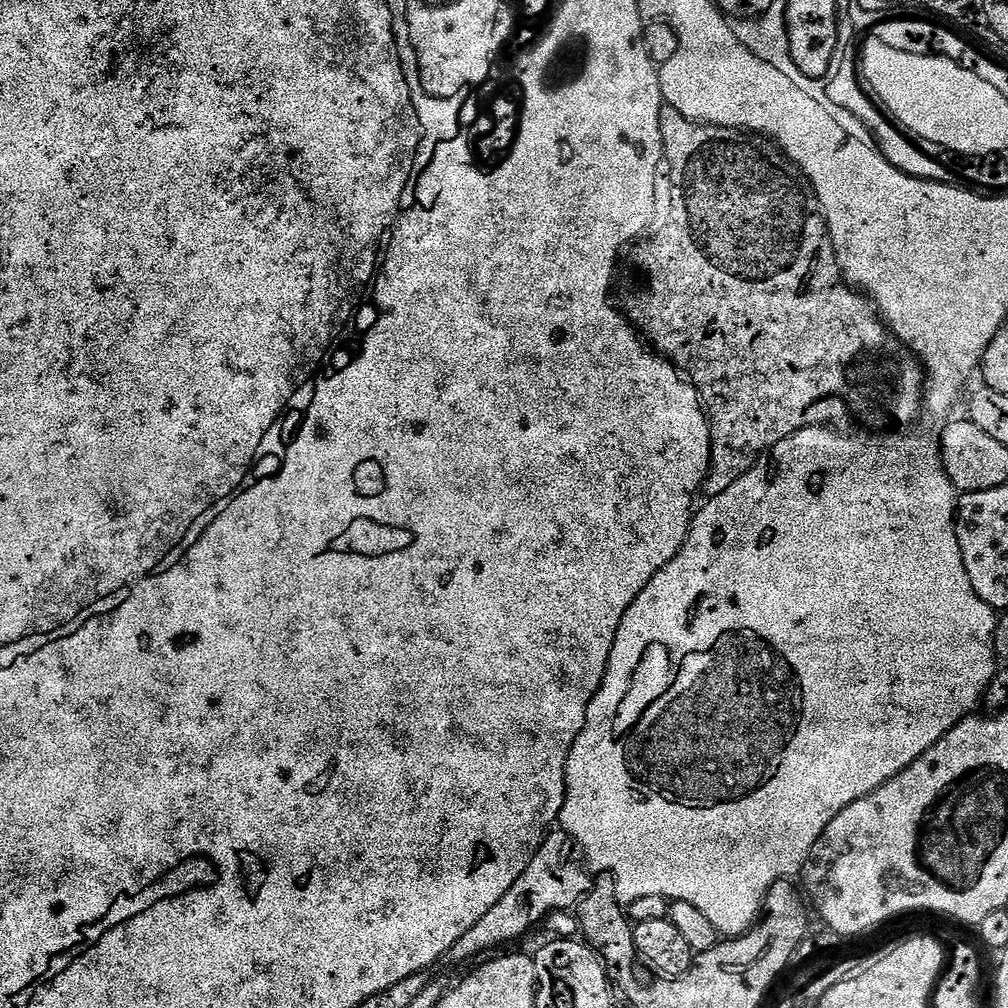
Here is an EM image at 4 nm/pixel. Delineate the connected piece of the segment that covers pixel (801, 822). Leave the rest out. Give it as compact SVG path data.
M821 426L821 427L818 427L818 428L803 428L803 429L802 429L802 430L798 430L798 431L797 431L797 432L795 432L795 433L794 433L794 434L790 434L790 435L789 435L789 436L787 436L787 437L786 437L786 438L782 438L782 442L778 442L778 443L777 443L777 444L775 444L775 446L774 446L774 447L773 447L773 448L770 448L770 449L768 449L768 451L767 451L767 452L765 452L765 453L763 453L763 455L761 455L761 456L760 456L760 457L759 457L759 459L757 459L757 460L756 460L756 461L755 461L755 463L753 463L753 466L752 466L752 469L750 469L750 470L749 470L749 472L747 472L747 473L746 473L746 474L742 474L742 475L741 475L741 476L740 476L740 477L739 477L739 478L737 478L737 479L736 479L736 480L735 480L735 482L734 482L734 483L733 483L733 484L731 484L731 485L730 485L730 486L729 486L729 487L728 487L728 488L727 488L727 489L726 489L726 490L722 490L722 491L721 491L721 492L717 492L717 493L715 493L715 495L713 495L713 496L712 496L712 497L711 497L711 499L709 499L709 500L712 500L712 501L710 501L710 502L709 502L709 504L708 504L708 505L706 505L706 506L705 506L705 508L704 508L704 509L702 509L702 510L701 510L701 512L699 512L699 511L697 511L697 512L696 512L696 513L695 513L695 515L693 515L693 518L692 518L692 523L691 523L691 524L689 524L689 525L688 525L688 536L687 536L687 537L686 537L686 539L684 539L684 545L682 545L682 546L681 546L681 547L680 547L680 549L679 549L679 550L678 550L678 554L677 554L677 555L676 555L676 556L675 556L675 558L674 558L674 559L672 559L672 561L670 561L670 562L669 562L669 563L668 563L668 565L667 565L667 566L666 566L666 567L665 567L665 568L660 568L660 569L659 569L659 570L658 570L658 572L657 572L657 573L656 573L656 574L654 574L654 576L653 576L653 577L652 577L652 578L650 578L650 582L649 582L649 583L648 583L648 584L647 584L647 586L645 586L645 588L644 588L644 589L643 589L643 590L641 590L641 592L640 592L640 593L639 593L639 594L638 594L638 596L637 596L637 597L636 597L636 598L634 598L634 602L633 602L633 603L632 603L632 604L631 604L631 606L629 606L629 608L628 608L628 609L627 609L627 610L626 610L626 614L625 614L625 615L624 615L624 617L623 617L623 618L622 618L622 622L621 622L621 623L620 623L620 625L619 625L619 626L618 626L618 634L617 634L617 635L616 635L616 637L615 637L615 638L614 638L614 644L613 644L613 646L612 646L612 649L611 649L611 650L610 650L610 658L609 658L609 659L608 659L608 665L607 665L607 666L606 666L606 672L605 672L605 674L604 674L604 677L603 677L603 678L602 678L602 682L601 682L601 683L600 683L600 685L599 685L599 686L598 686L598 690L597 690L597 691L596 691L596 693L595 693L595 694L594 694L594 696L593 696L593 698L592 698L592 701L593 701L593 703L594 703L594 706L593 706L593 707L591 707L591 708L588 708L588 709L587 709L587 710L586 710L586 716L585 716L585 722L584 722L584 724L583 724L583 725L581 725L581 727L580 727L580 733L579 733L579 734L578 734L578 736L577 736L577 738L576 738L576 741L575 741L575 742L574 742L574 746L573 746L573 747L572 747L572 749L571 749L571 750L570 750L570 754L569 754L569 755L568 755L568 761L567 761L567 762L566 762L566 770L565 770L565 771L564 771L564 805L563 805L563 806L562 806L562 808L561 808L561 810L560 810L560 819L559 819L559 821L558 821L558 824L559 824L559 827L560 827L560 828L561 828L561 829L563 829L563 831L565 831L565 832L567 832L567 834L568 834L568 839L569 839L569 840L571 840L571 841L572 841L572 843L573 843L573 845L575 845L575 847L576 847L576 848L577 848L577 849L579 849L579 851L580 851L580 848L581 848L581 850L582 850L582 851L584 851L584 856L585 856L585 858L584 858L584 857L583 857L583 859L584 859L584 860L585 860L585 861L587 861L587 863L588 863L588 864L589 864L589 865L591 865L591 867L592 867L592 868L593 868L593 869L595 869L595 868L594 868L594 867L596 867L596 868L597 868L597 869L596 869L596 870L595 870L595 871L596 871L596 872L597 872L597 873L600 873L600 874L607 874L607 875L610 875L610 876L612 876L612 877L613 877L613 878L614 878L614 882L615 882L615 883L616 883L616 897L617 897L617 898L618 898L618 902L619 902L619 903L620 903L620 904L621 904L621 905L622 905L622 906L627 906L627 905L629 905L629 904L633 904L633 903L634 903L634 902L638 902L638 898L650 898L650 897L651 897L651 896L663 896L663 897L664 897L664 899L665 899L665 900L667 900L667 901L669 901L669 902L671 902L671 901L673 901L673 900L681 900L681 901L682 901L682 902L690 902L690 906L694 906L694 907L695 907L695 908L696 908L696 909L698 909L698 910L702 910L702 914L706 914L706 919L707 919L707 921L709 921L709 922L710 922L710 926L714 926L714 927L715 927L715 928L716 928L716 931L717 931L717 933L719 933L719 935L720 935L720 936L721 936L721 937L724 937L724 938L735 938L735 937L737 937L737 936L743 936L743 935L744 935L744 933L745 933L745 932L747 932L747 931L748 931L748 929L749 929L749 928L751 928L751 927L753 927L753 925L755 925L755 924L756 924L756 923L757 923L757 920L758 920L758 917L759 917L759 916L760 916L760 915L761 915L761 912L762 912L762 909L763 909L763 906L764 906L764 899L766 899L766 898L767 898L767 897L768 897L768 891L769 891L769 890L770 890L770 886L774 886L774 882L778 882L778 881L779 881L779 880L787 880L787 879L789 879L789 878L792 878L792 877L795 877L795 875L794 875L794 874L795 874L795 872L796 872L796 875L797 875L797 872L798 872L798 870L800 870L800 869L803 869L803 867L804 867L804 863L806 863L806 861L807 861L807 860L808 860L808 856L809 856L809 855L810 855L810 854L811 854L811 852L812 852L812 848L813 848L813 846L815 846L815 845L816 845L816 843L817 843L817 842L818 842L818 838L819 838L819 837L820 837L820 835L821 835L821 834L822 834L822 833L824 833L824 831L825 831L825 830L826 830L826 826L827 826L827 825L828 825L828 823L830 823L830 822L831 822L831 821L832 821L832 819L834 819L834 818L835 818L835 816L837 816L837 815L838 815L838 814L839 814L839 813L840 813L840 812L841 812L841 811L842 811L842 810L846 810L846 806L850 806L850 805L851 805L851 804L853 804L853 803L854 803L854 802L858 802L858 801L859 801L859 800L860 800L860 799L862 799L862 797L864 797L864 796L868 796L868 795L869 795L869 794L871 794L871 793L872 793L872 792L873 792L873 791L874 791L874 790L878 790L878 786L882 786L882 785L883 785L883 784L885 784L885 783L886 783L886 782L890 782L890 778L894 778L894 777L895 777L895 776L897 776L897 775L898 775L898 773L900 773L900 772L901 772L901 771L902 771L902 770L906 770L906 769L907 769L907 768L909 768L909 766L911 766L911 765L912 765L912 764L913 764L913 763L914 763L914 762L915 762L915 761L916 761L916 760L917 760L917 758L918 758L918 757L919 757L919 756L921 756L921 755L922 755L922 754L926 754L926 750L930 750L930 746L934 746L934 745L935 745L935 744L936 744L936 743L938 743L938 741L940 741L940 740L941 740L941 738L943 738L943 736L944 736L944 735L946 735L946 734L947 734L947 732L949 732L949 731L950 731L950 729L952 729L952 727L953 727L953 726L955 726L955 725L956 725L956 724L957 724L957 722L958 722L958 721L960 721L960 720L963 720L963 719L964 719L964 717L965 717L965 716L971 716L971 715L973 715L973 712L974 712L974 709L975 709L975 708L972 708L972 707L974 707L974 706L975 706L975 704L976 704L976 703L977 703L977 704L978 704L978 705L979 705L979 704L980 704L980 703L981 703L981 700L982 700L982 697L983 697L983 695L984 695L984 693L985 693L985 692L987 692L987 691L988 691L988 686L989 686L989 684L991 684L991 683L992 683L992 677L993 677L993 676L995 676L995 675L996 675L996 673L997 673L997 670L996 670L996 649L995 649L995 647L994 647L994 637L995 637L995 634L996 634L996 621L997 621L997 619L998 619L998 612L997 612L997 609L995 609L995 608L992 608L992 607L991 607L991 606L990 606L990 605L989 605L989 604L987 604L987 603L986 603L986 602L982 602L982 598L978 598L978 594L974 594L974 586L970 586L970 574L966 574L966 566L965 566L965 565L964 565L964 563L963 563L963 562L962 562L962 550L961 550L961 549L960 549L960 547L959 547L959 546L958 546L958 538L957 538L957 537L956 537L956 506L957 506L957 503L958 503L958 491L957 491L957 489L956 489L956 487L955 487L955 485L953 485L953 484L952 484L952 482L951 482L951 480L950 480L950 478L949 478L949 477L948 477L948 476L947 476L947 472L946 472L946 470L945 470L945 469L944 469L944 464L943 464L943 458L942 458L942 456L941 456L941 445L940 445L940 444L939 444L939 443L937 443L937 441L936 441L936 440L935 440L935 439L934 439L934 441L932 441L932 440L931 440L931 438L930 438L930 437L928 437L928 436L876 436L876 435L880 435L880 434L868 434L868 435L872 435L872 436L843 436L843 434L842 434L842 433L840 433L840 430L837 430L837 429L836 429L836 428L835 428L835 427L832 427L832 426Z

